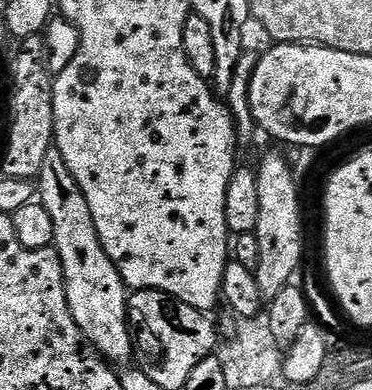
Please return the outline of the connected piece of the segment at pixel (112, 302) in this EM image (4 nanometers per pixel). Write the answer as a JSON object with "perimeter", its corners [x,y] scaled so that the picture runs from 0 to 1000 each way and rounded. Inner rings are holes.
{"perimeter":[[[140,377],[132,387],[116,421],[116,436],[105,441],[99,456],[99,485],[110,497],[116,526],[142,551],[153,646],[169,667],[169,692],[180,708],[180,764],[191,779],[191,803],[199,805],[202,823],[223,841],[234,872],[280,915],[309,931],[347,923],[352,915],[352,844],[341,836],[347,744],[341,728],[331,723],[331,708],[320,703],[320,690],[290,654],[288,636],[277,631],[277,615],[266,608],[266,585],[255,577],[234,505],[223,497],[223,482],[212,477],[207,459],[185,438],[185,418],[175,413],[175,397],[156,377]]]}

